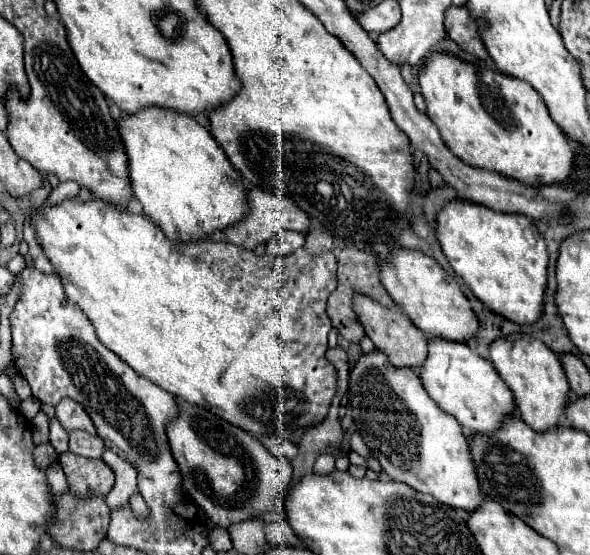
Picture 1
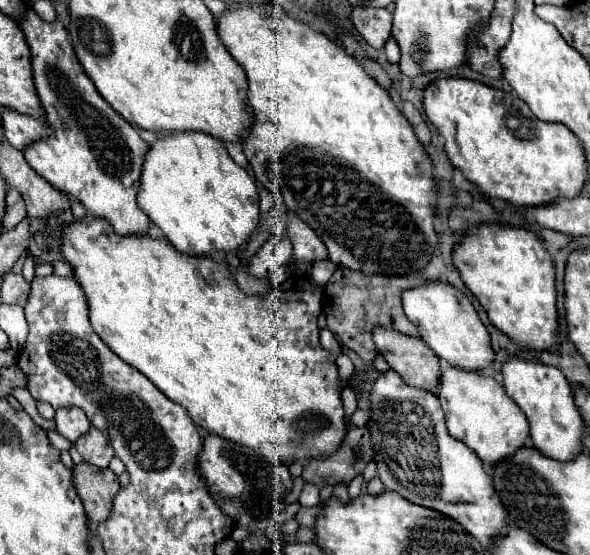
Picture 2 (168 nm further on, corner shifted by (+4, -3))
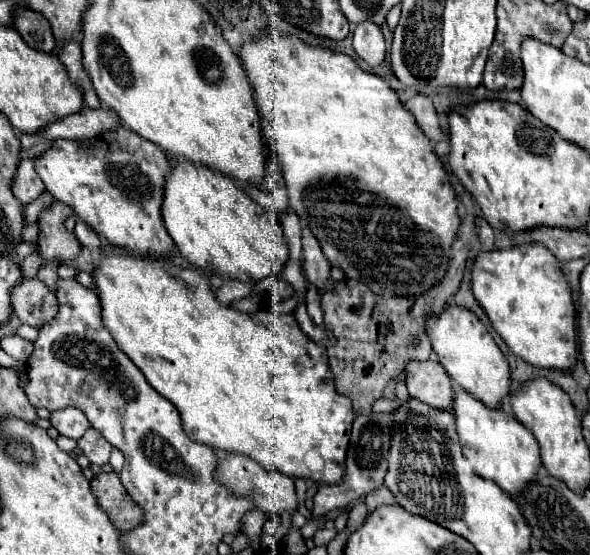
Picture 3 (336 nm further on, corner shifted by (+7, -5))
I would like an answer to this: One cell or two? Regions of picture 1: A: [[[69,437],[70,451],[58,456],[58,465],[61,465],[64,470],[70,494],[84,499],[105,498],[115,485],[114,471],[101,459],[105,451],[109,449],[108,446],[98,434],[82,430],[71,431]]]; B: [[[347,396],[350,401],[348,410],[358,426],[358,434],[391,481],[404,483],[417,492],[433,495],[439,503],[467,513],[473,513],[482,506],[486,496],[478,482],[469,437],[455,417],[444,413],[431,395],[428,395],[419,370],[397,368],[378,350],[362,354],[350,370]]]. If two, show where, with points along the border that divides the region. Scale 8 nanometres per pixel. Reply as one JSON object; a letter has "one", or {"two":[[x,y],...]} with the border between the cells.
{"A":{"two":[[69,452],[85,456],[100,459]]},"B":"one"}

